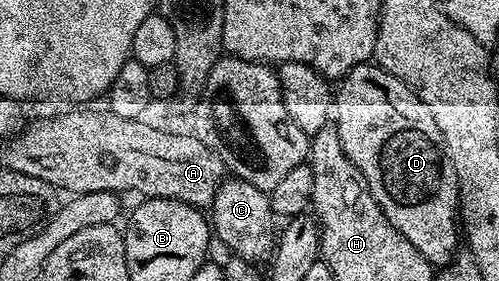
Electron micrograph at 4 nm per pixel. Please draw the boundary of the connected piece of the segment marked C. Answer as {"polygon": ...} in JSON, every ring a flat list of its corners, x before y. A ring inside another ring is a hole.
{"polygon":[[229,176,221,181,210,206,210,229,229,250,229,254,253,263,267,262,278,240,278,218,272,212,268,194,254,183,246,183,241,177],[277,224,277,225,276,225]]}

